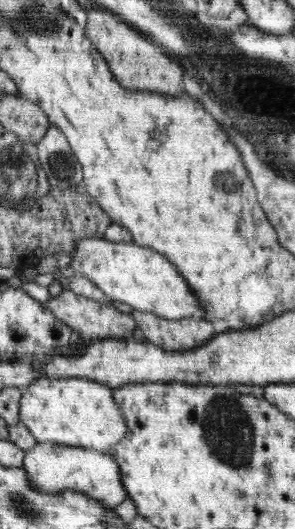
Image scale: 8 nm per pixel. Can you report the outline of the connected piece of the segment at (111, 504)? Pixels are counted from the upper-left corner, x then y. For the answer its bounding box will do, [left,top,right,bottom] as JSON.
[22,443,127,510]

